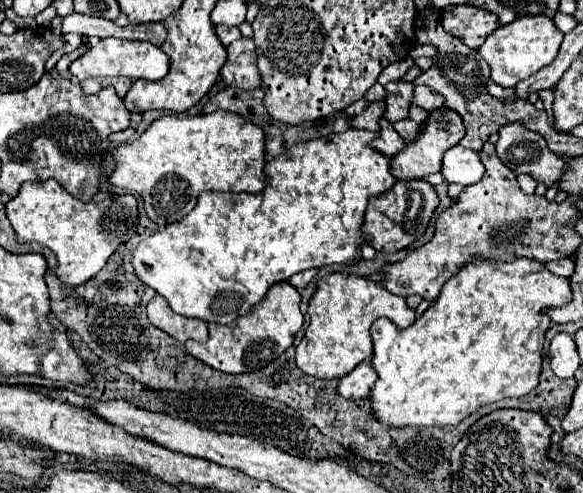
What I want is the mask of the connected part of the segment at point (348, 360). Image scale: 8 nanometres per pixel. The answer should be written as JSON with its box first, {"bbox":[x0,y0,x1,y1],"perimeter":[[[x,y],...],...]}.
{"bbox":[296,273,416,379],"perimeter":[[[332,273],[316,283],[316,293],[310,299],[310,325],[302,343],[296,347],[296,365],[302,373],[316,379],[340,379],[358,363],[372,359],[370,325],[378,317],[392,317],[396,327],[404,329],[414,323],[416,313],[406,305],[404,297],[390,295],[378,281],[366,277]]]}

